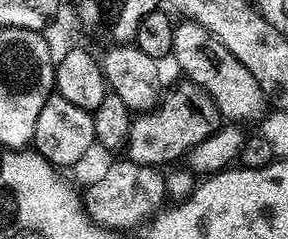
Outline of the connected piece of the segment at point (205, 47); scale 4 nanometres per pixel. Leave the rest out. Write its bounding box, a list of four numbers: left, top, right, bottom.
[173,20,268,123]

